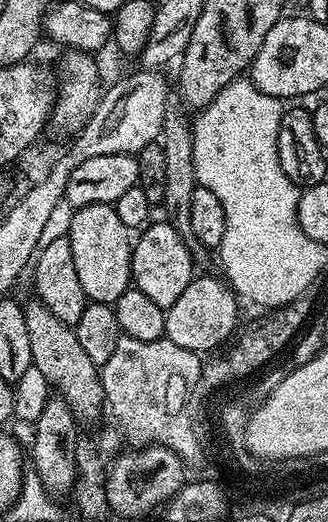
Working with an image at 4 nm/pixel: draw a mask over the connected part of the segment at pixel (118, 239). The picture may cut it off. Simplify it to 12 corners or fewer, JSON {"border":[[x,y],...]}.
{"border":[[112,203],[78,207],[67,236],[86,300],[133,278],[131,229]]}

